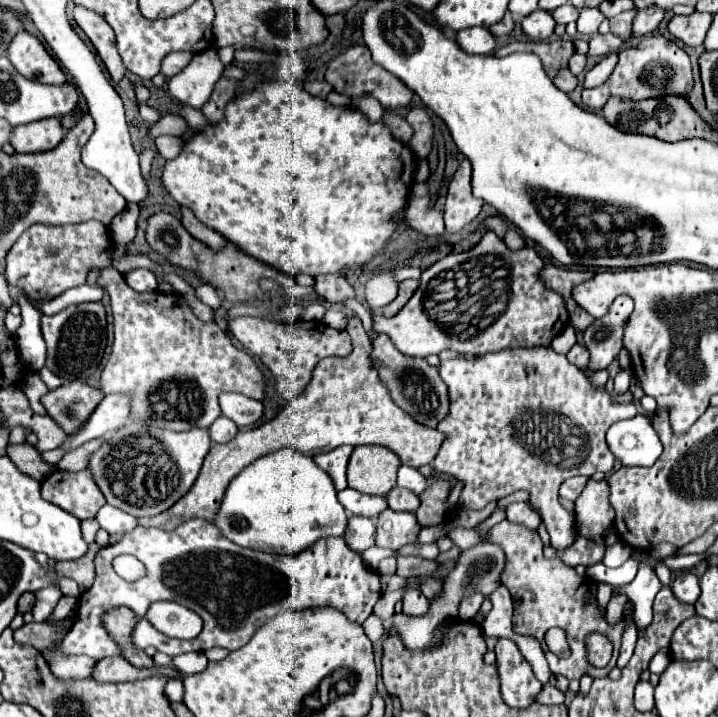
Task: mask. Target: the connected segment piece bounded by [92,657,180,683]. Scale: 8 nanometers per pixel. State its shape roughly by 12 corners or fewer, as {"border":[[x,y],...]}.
{"border":[[106,657],[94,665],[100,683],[122,683],[162,673],[180,677],[174,667],[138,669],[124,657]]}

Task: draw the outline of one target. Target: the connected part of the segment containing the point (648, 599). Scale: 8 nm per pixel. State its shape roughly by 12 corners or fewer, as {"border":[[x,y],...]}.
{"border":[[633,550],[640,569],[632,583],[614,587],[638,607],[638,629],[652,621],[652,599],[662,583],[646,565],[648,553]]}

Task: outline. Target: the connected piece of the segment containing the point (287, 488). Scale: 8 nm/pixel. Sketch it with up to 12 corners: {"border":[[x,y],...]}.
{"border":[[298,451],[256,459],[214,525],[294,555],[344,537],[326,471]]}

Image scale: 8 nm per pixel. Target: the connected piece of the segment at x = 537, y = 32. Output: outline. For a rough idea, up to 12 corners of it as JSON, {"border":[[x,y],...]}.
{"border":[[536,9],[522,21],[524,33],[534,41],[552,37],[552,15]]}

